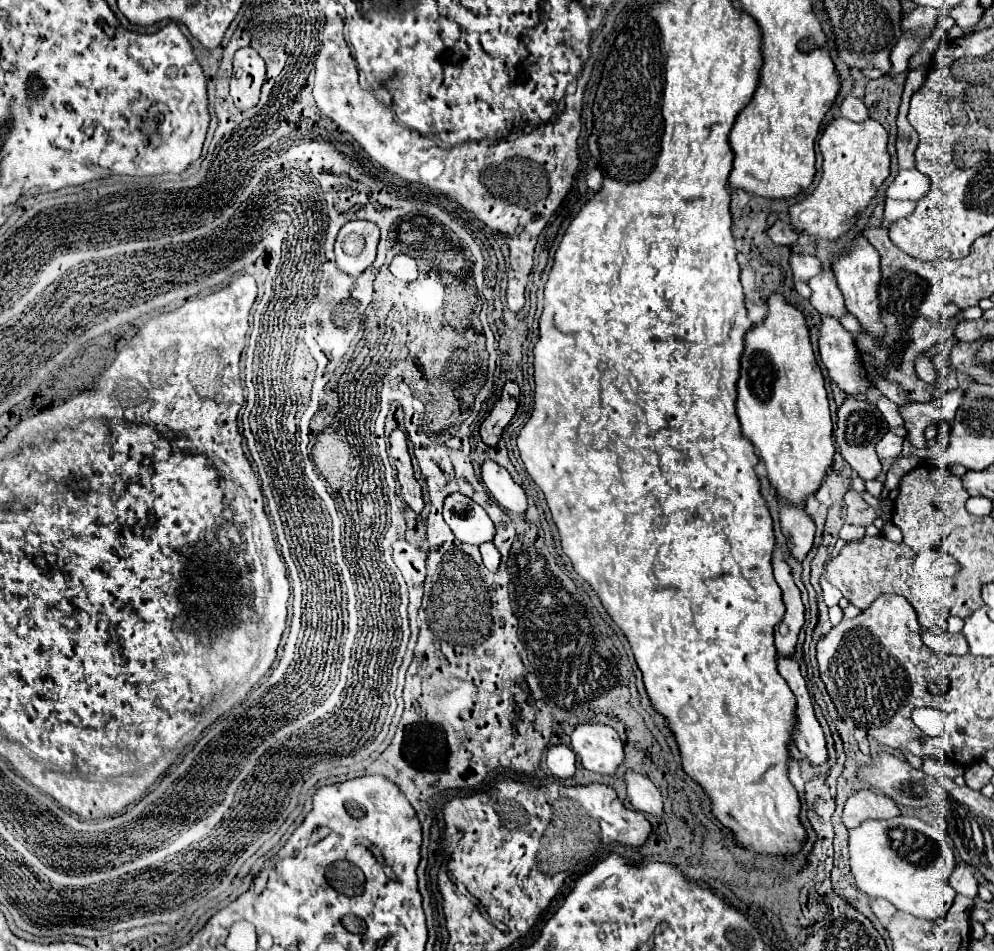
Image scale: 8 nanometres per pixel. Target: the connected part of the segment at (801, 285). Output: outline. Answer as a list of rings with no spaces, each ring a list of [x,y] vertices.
[[[792,255],[790,257],[790,267],[792,267],[792,273],[794,273],[794,285],[796,285],[796,291],[804,297],[804,299],[810,299],[812,291],[808,287],[808,279],[812,275],[818,275],[820,273],[820,261],[812,255]]]

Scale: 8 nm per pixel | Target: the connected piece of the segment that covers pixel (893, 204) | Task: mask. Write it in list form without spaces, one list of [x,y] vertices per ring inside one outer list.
[[[886,199],[884,205],[884,227],[890,227],[892,221],[908,217],[916,209],[914,201],[896,201],[896,199]]]

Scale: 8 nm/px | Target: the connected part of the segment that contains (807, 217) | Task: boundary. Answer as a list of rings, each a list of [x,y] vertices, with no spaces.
[[[844,117],[834,119],[820,137],[820,151],[824,157],[822,179],[804,201],[790,207],[790,225],[794,231],[824,241],[838,241],[846,235],[854,227],[856,217],[868,209],[878,189],[890,177],[886,143],[888,133],[874,119],[866,119],[864,123],[854,123]]]

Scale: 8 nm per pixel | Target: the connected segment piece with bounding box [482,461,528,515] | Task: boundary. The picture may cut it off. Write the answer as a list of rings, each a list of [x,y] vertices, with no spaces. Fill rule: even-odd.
[[[494,461],[482,463],[482,481],[484,481],[486,489],[490,491],[490,495],[504,509],[518,513],[518,515],[528,511],[528,499],[526,499],[524,489],[518,483],[514,483],[512,475],[498,463],[494,463]]]

